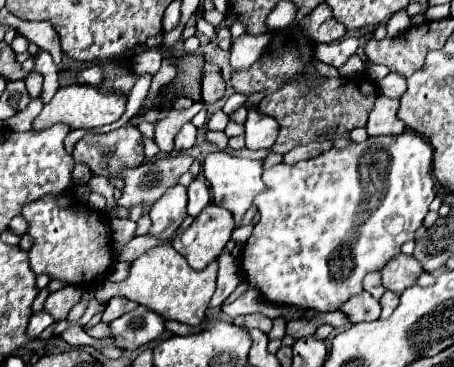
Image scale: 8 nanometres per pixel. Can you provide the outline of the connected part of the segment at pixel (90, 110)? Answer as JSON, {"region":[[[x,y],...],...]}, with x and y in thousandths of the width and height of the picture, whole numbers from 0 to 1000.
{"region":[[[159,229],[159,234],[141,234],[132,240],[119,267],[93,294],[88,316],[75,327],[70,354],[88,360],[101,354],[128,332],[150,338],[159,354],[181,349],[181,354],[207,354],[207,349],[225,349],[233,338],[251,338],[278,300],[278,278],[264,256],[216,256],[211,234],[185,234],[185,229]]]}

